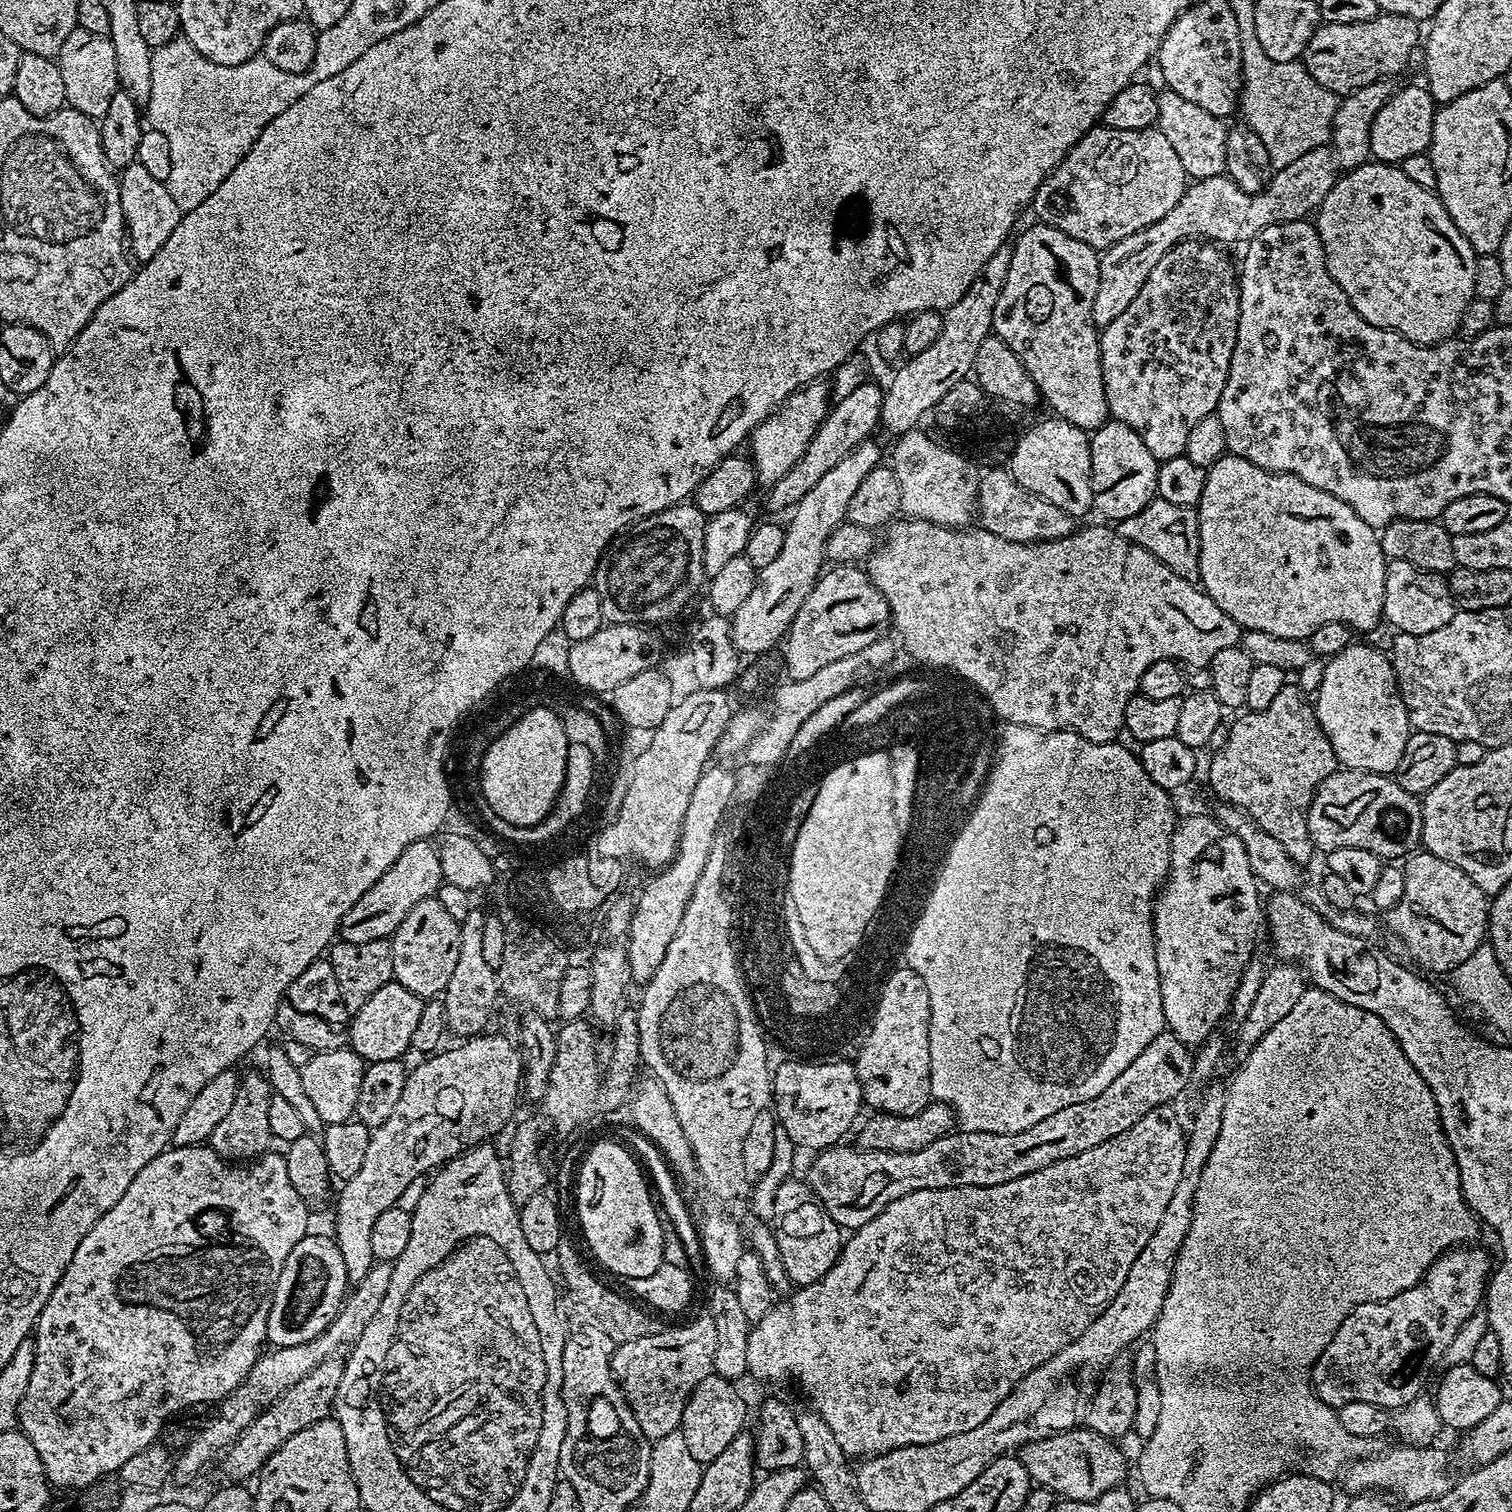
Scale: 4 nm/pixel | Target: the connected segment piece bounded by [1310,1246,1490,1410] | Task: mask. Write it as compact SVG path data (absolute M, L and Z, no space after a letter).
M1461 1246L1448 1249L1447 1252L1440 1255L1439 1258L1428 1267L1423 1280L1421 1280L1419 1284L1410 1286L1410 1290L1402 1290L1402 1294L1394 1294L1394 1298L1386 1298L1382 1302L1358 1306L1340 1323L1338 1330L1334 1330L1334 1338L1330 1338L1326 1350L1322 1350L1322 1354L1316 1359L1310 1373L1310 1383L1317 1398L1321 1400L1323 1404L1328 1404L1332 1408L1340 1409L1346 1403L1368 1402L1373 1403L1376 1407L1399 1410L1404 1408L1405 1405L1408 1405L1416 1396L1421 1395L1423 1388L1420 1387L1424 1384L1424 1375L1428 1372L1428 1364L1430 1368L1430 1362L1435 1362L1439 1358L1443 1348L1451 1342L1451 1339L1457 1334L1459 1328L1463 1326L1475 1312L1481 1311L1484 1302L1484 1293L1488 1290L1490 1264L1488 1268L1488 1256L1482 1249L1472 1247L1476 1246Z

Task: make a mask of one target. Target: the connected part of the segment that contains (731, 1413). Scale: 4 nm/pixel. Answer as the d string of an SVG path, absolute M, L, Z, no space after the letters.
M718 1375L707 1376L694 1386L694 1394L686 1402L686 1410L682 1410L682 1422L678 1431L686 1438L686 1446L690 1454L699 1464L714 1462L734 1438L745 1431L744 1419L748 1416L748 1404L737 1385Z

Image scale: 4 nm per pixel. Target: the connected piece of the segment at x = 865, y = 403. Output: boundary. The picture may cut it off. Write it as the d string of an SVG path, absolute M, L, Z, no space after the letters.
M867 382L858 386L858 388L846 398L836 400L831 405L827 418L820 423L810 446L806 446L806 454L778 478L768 489L768 508L772 512L780 512L791 509L802 498L806 498L806 493L846 454L853 452L861 442L869 439L873 435L872 431L877 431L880 423L880 407L884 401L884 388L881 385Z

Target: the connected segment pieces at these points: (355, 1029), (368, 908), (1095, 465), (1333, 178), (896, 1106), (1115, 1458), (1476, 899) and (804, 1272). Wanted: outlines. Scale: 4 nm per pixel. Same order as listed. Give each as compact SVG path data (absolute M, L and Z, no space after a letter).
M390 983L382 986L375 994L351 1017L348 1030L348 1044L365 1062L386 1062L399 1060L412 1047L414 1029L418 1026L418 1018L422 1014L425 1001L419 996L410 994L406 986Z
M426 839L406 846L406 850L398 854L398 862L394 862L394 866L390 866L390 870L386 870L386 874L382 874L382 878L378 878L378 882L374 882L366 894L362 894L362 898L358 898L350 910L346 910L340 923L339 939L346 942L389 939L396 933L398 926L402 926L406 914L410 914L418 902L435 897L443 883L442 862L438 862L435 843Z
M1109 419L1108 423L1091 433L1090 466L1092 506L1105 516L1105 521L1119 522L1130 518L1130 514L1141 512L1156 496L1158 461L1150 450L1146 450L1146 442L1142 442L1142 438L1138 438L1138 434L1120 420Z
M1323 146L1306 151L1300 158L1295 158L1294 162L1288 166L1275 169L1268 180L1268 184L1261 192L1247 192L1242 190L1228 175L1215 176L1214 178L1202 178L1192 180L1188 187L1184 189L1182 198L1178 198L1178 206L1170 210L1158 222L1138 230L1134 234L1126 234L1122 242L1114 242L1114 246L1103 249L1099 253L1100 273L1098 274L1098 294L1094 294L1094 310L1092 311L1092 321L1096 323L1097 329L1104 329L1134 302L1134 297L1138 295L1138 290L1142 290L1142 282L1150 278L1150 270L1158 263L1158 258L1166 254L1178 242L1199 238L1201 240L1211 240L1221 246L1228 244L1247 245L1266 226L1278 226L1282 222L1294 222L1311 217L1319 209L1320 204L1330 194L1332 187L1336 185L1338 179L1338 165L1336 157L1332 154L1331 147Z
M901 966L897 972L883 977L879 992L884 995L876 1019L876 1032L870 1034L868 1048L855 1054L856 1073L862 1086L864 1103L877 1113L889 1112L895 1116L917 1116L932 1100L930 1086L930 994L926 994L926 982L918 978L913 968Z
M1081 1426L1065 1432L1055 1432L1053 1436L1024 1445L1019 1449L1018 1458L1026 1466L1033 1485L1046 1488L1057 1497L1066 1500L1097 1500L1110 1489L1121 1487L1125 1483L1124 1475L1128 1472L1128 1464L1124 1461L1123 1454L1112 1444L1115 1443L1109 1437L1091 1432L1087 1426Z
M1417 850L1411 853L1402 867L1406 886L1399 902L1387 909L1388 928L1408 947L1409 954L1425 968L1425 973L1452 974L1480 944L1485 943L1489 897L1470 882L1470 874L1458 866L1450 866L1450 862L1442 862L1442 858L1429 852Z
M791 1178L779 1186L774 1197L770 1227L776 1233L778 1254L793 1285L816 1284L836 1265L842 1247L842 1230L816 1201L811 1186L803 1179Z

